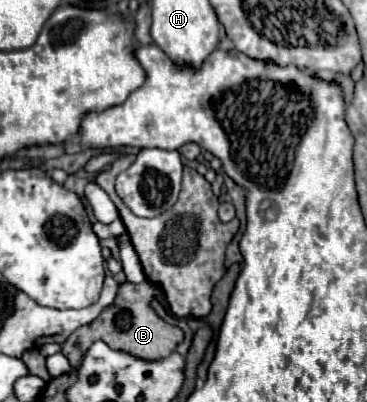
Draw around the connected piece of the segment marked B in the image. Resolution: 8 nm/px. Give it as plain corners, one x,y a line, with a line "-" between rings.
125,282
119,286
119,296
115,298
115,302
99,316
95,318
91,324
77,328
65,342
63,342
63,354
67,356
69,364
73,370
79,370
83,356
87,354
89,346
95,340
103,340
109,348
113,350
121,350
127,352
135,358
141,360
163,360
167,358
177,344
183,340
183,332
177,326
167,324
165,320
161,320
155,310
149,306
149,302
153,300
153,286
149,282
141,282
141,284
131,284

